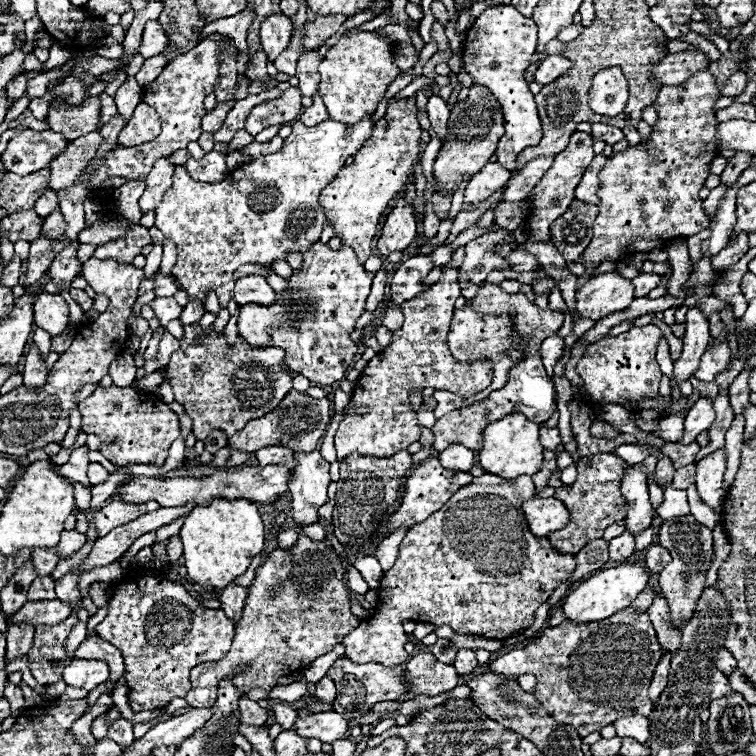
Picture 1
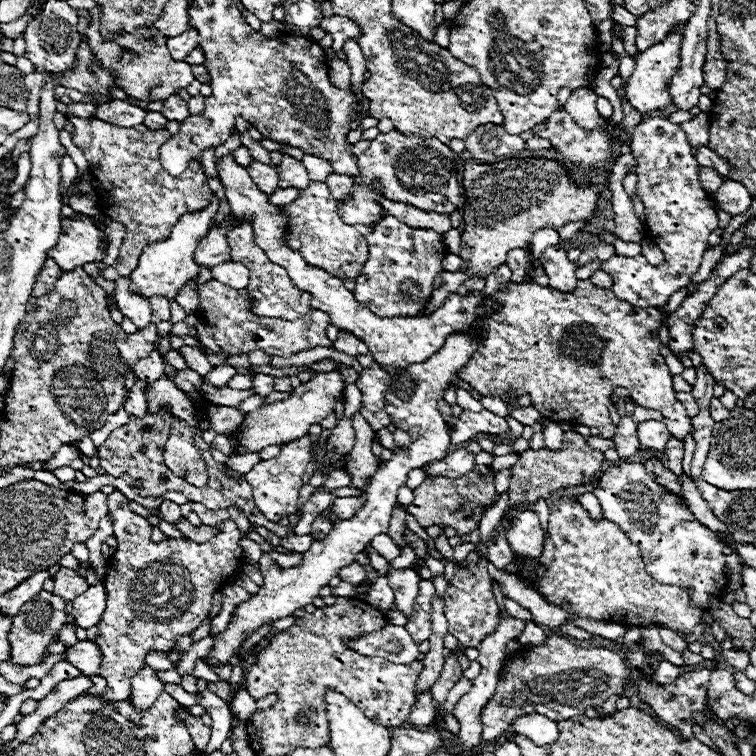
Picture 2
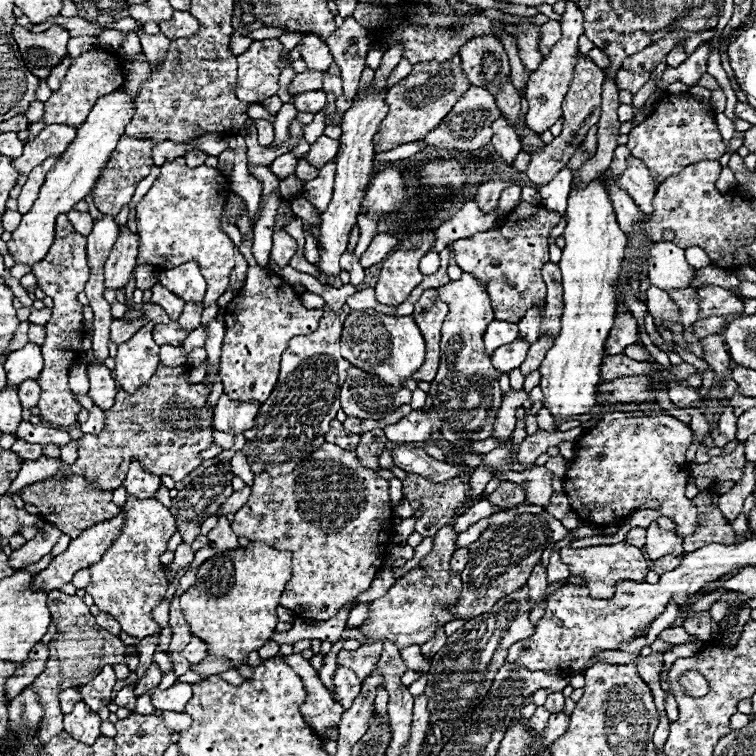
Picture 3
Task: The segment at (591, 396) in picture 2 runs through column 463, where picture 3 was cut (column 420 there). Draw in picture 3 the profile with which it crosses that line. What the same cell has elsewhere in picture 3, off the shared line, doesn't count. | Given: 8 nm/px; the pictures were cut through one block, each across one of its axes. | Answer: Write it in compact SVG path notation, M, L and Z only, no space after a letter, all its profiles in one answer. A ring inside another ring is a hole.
M434 288L424 290L424 294L414 304L412 318L426 340L426 360L420 366L420 372L416 372L414 376L416 382L420 380L432 382L436 376L440 364L440 328L446 314L448 314L448 304L444 304L438 298L438 292Z

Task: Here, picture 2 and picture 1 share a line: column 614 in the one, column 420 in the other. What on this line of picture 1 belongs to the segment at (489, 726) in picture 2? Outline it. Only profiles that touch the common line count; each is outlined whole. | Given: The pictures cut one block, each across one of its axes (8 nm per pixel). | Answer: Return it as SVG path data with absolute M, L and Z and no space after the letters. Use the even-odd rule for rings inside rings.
M430 652L416 654L406 664L408 696L438 696L458 686L458 672L452 664L438 662Z

